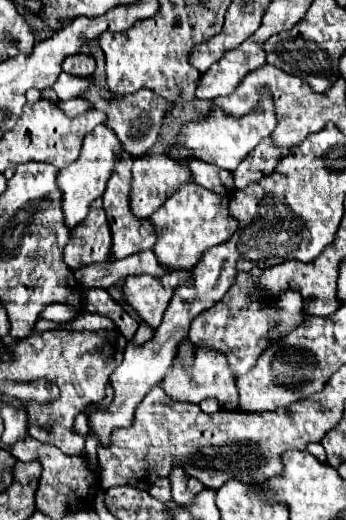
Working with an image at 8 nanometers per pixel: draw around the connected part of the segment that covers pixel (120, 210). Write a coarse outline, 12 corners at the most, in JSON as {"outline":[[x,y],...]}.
{"outline":[[122,153],[102,195],[114,261],[152,249],[156,231],[130,211],[132,157]]}

